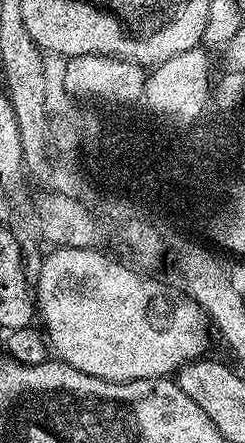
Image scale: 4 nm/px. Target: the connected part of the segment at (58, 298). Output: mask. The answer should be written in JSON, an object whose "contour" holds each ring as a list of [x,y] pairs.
{"contour":[[[58,246],[49,252],[42,258],[40,275],[35,278],[35,299],[52,352],[69,366],[108,382],[135,382],[172,376],[183,365],[206,354],[209,320],[196,301],[168,301],[155,280],[132,271],[95,247]]]}

